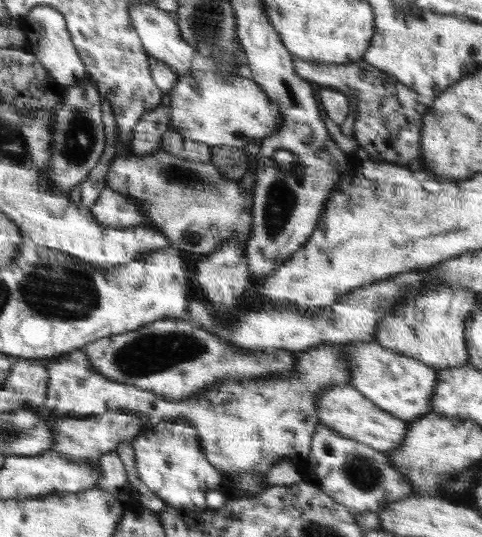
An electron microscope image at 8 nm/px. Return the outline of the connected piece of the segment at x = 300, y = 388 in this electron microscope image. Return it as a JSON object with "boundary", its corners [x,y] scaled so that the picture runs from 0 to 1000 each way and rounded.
{"boundary":[[[668,637],[643,650],[614,655],[610,695],[600,704],[585,704],[575,696],[575,700],[558,700],[541,708],[471,708],[438,719],[427,730],[392,737],[382,745],[342,743],[330,734],[311,734],[307,726],[274,715],[249,715],[241,708],[228,708],[187,683],[185,665],[168,650],[118,665],[118,674],[104,674],[95,682],[102,693],[102,715],[98,715],[91,764],[106,775],[162,780],[216,771],[224,765],[255,765],[284,775],[303,791],[328,790],[344,782],[361,786],[384,778],[409,803],[427,857],[459,885],[471,888],[471,894],[500,883],[554,881],[571,864],[587,857],[618,864],[631,853],[637,855],[645,840],[645,816],[662,790],[654,765],[658,737],[685,721],[724,717],[726,680],[718,676],[716,644],[685,637]]]}

